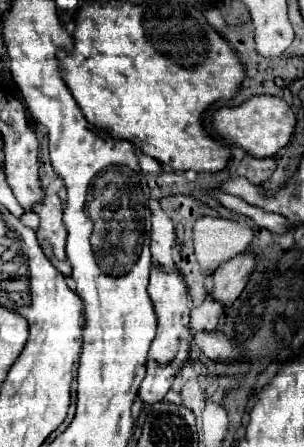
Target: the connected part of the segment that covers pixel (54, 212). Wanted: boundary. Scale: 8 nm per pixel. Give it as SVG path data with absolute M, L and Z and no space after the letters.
M46 194L38 204L34 204L32 212L40 216L40 228L36 234L54 246L58 260L66 260L66 226L62 222L60 198L56 194Z

